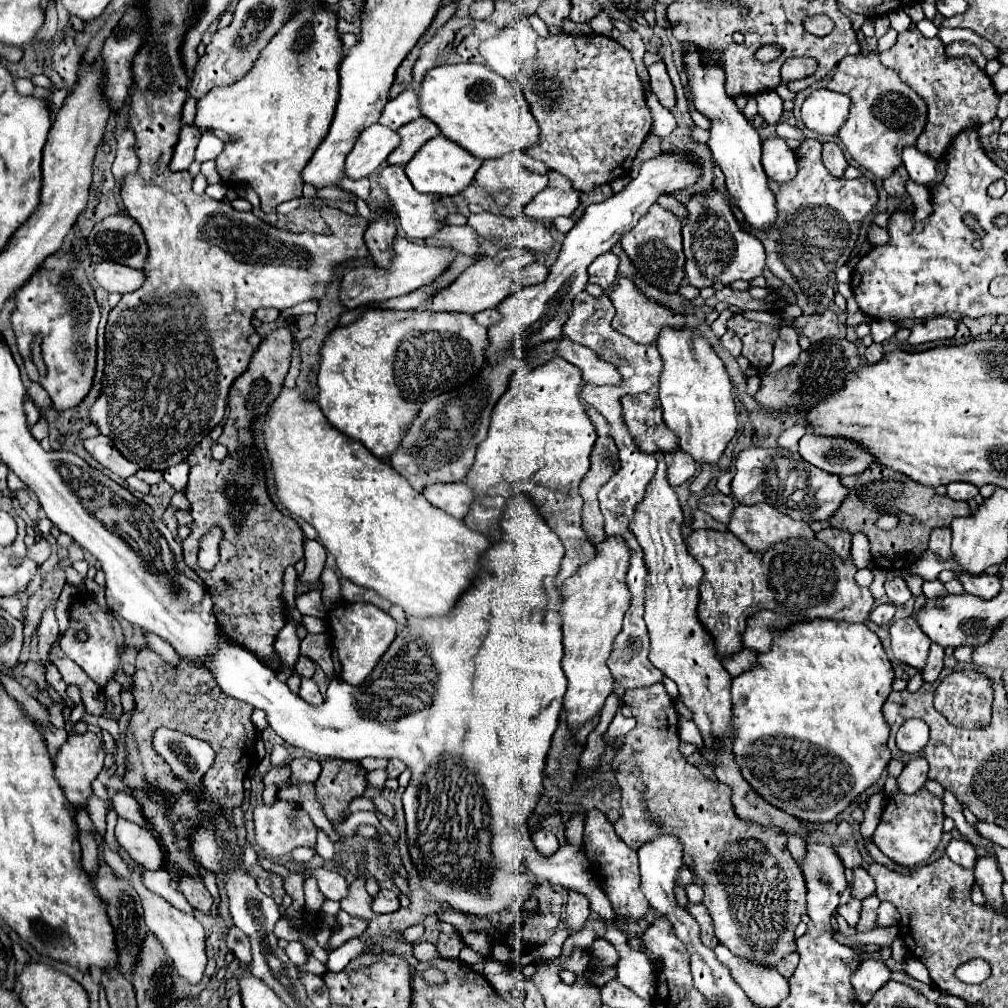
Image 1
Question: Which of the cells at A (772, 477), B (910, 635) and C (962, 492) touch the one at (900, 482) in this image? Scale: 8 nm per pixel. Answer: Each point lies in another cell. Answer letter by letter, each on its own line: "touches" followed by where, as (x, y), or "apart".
A: touches (843, 500)
B: apart
C: touches (955, 499)

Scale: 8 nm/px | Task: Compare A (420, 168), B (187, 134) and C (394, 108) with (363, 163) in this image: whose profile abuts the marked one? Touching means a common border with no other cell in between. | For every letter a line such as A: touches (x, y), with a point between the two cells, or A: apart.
A: apart
B: apart
C: touches (386, 126)

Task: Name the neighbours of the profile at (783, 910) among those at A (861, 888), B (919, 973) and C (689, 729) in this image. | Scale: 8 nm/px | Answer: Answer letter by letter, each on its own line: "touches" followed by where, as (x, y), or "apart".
A: apart
B: apart
C: touches (678, 728)

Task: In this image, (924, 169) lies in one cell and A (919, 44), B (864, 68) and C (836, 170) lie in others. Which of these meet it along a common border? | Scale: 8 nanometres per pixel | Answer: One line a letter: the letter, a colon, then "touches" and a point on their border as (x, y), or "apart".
A: touches (926, 154)
B: touches (902, 153)
C: apart

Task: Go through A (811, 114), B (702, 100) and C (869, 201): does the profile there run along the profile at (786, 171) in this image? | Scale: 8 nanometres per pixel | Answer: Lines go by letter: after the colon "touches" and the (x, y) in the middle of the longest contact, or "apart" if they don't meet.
A: apart
B: touches (762, 163)
C: touches (791, 178)

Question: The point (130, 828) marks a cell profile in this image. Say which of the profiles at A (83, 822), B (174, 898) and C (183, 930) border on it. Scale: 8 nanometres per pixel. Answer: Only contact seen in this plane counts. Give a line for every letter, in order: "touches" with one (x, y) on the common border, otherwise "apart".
A: apart
B: touches (152, 869)
C: touches (130, 856)

